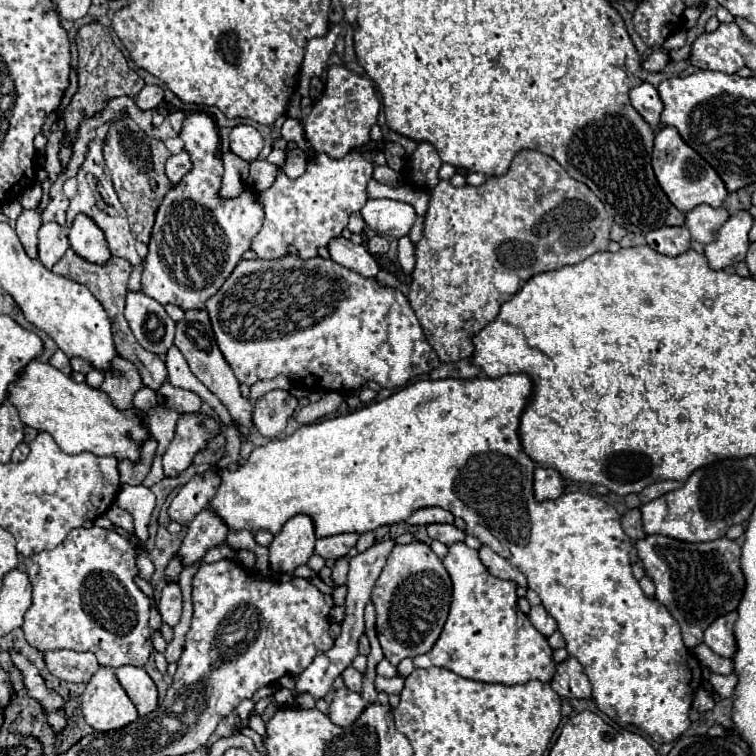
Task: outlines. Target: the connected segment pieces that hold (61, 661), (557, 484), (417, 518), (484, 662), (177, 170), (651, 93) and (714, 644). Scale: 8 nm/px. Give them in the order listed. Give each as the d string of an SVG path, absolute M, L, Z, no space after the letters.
M55 649L55 651L45 651L43 659L45 659L45 665L51 671L51 675L55 675L63 681L87 683L93 677L93 673L99 669L97 657L93 653Z
M537 465L535 477L533 477L533 491L535 491L537 501L557 499L563 493L563 479L557 471Z
M425 507L415 511L407 523L409 525L431 525L431 523L453 523L453 515L441 507Z
M465 543L449 547L443 559L445 569L453 581L453 601L447 623L429 653L413 659L415 667L445 667L465 679L483 683L527 683L539 679L547 683L555 673L555 661L551 659L553 649L547 639L529 623L529 617L517 609L515 583L497 579L481 567L477 551Z
M183 151L183 153L171 155L171 157L165 161L165 175L167 175L167 179L169 179L173 185L177 185L177 183L181 181L181 177L189 171L189 167L191 167L189 155L185 155L185 151Z
M641 83L629 91L631 105L637 109L637 113L653 127L657 129L659 115L661 115L661 99L657 95L657 89L651 83Z
M729 613L719 617L715 623L711 623L705 631L705 645L727 659L733 659L735 651L737 651L737 643L735 643L735 635L733 635L733 625L737 621L737 613Z

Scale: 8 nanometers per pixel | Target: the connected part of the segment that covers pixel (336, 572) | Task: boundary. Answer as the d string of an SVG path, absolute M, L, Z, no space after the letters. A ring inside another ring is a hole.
M339 557L333 565L333 581L335 585L343 585L345 583L345 577L347 577L347 571L349 571L349 557Z

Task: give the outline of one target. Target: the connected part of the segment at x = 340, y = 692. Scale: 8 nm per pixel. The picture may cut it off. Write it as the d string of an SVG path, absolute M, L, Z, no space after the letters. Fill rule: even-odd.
M341 687L333 695L329 717L331 717L331 721L335 725L347 727L363 713L365 707L367 707L367 703L363 701L363 697L359 693L355 693L355 691L347 689L347 687Z

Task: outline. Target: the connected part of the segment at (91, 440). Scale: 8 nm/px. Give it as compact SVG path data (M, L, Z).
M39 359L31 361L25 367L23 377L11 383L9 401L17 407L23 425L47 431L53 435L55 443L71 455L89 451L95 455L113 455L119 461L139 461L139 447L151 437L147 413L139 409L119 411L101 389L93 389L87 383L75 383L69 375Z

